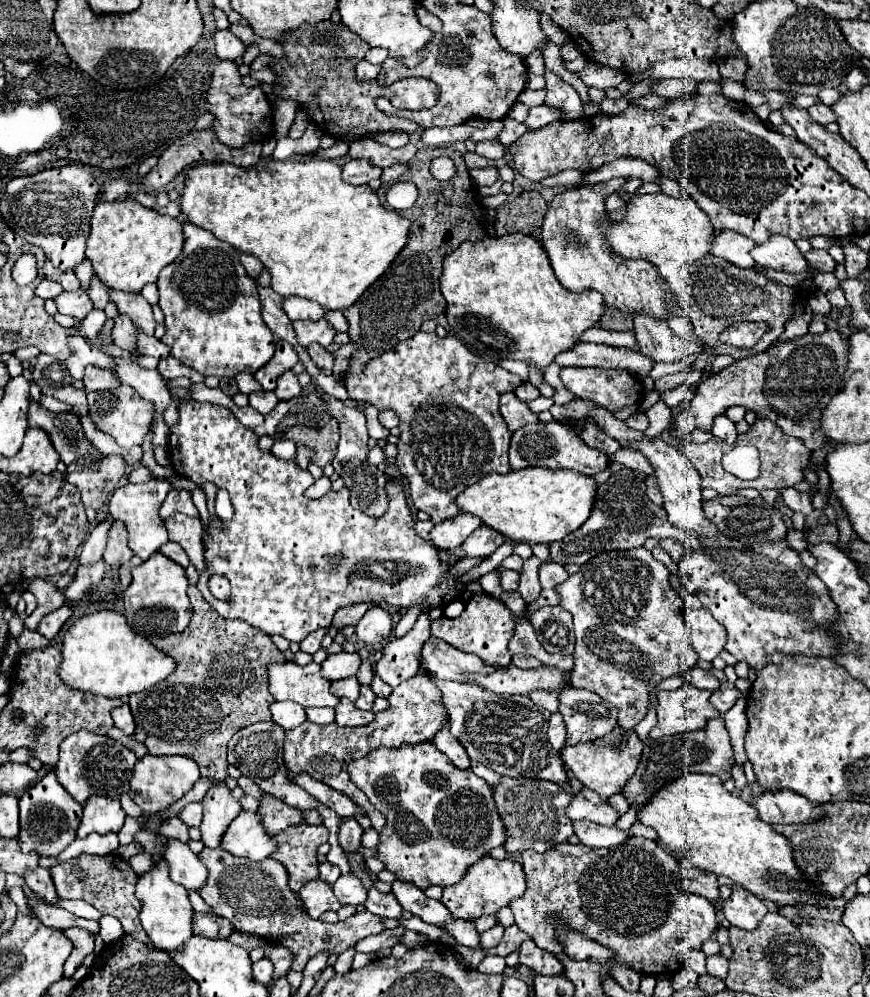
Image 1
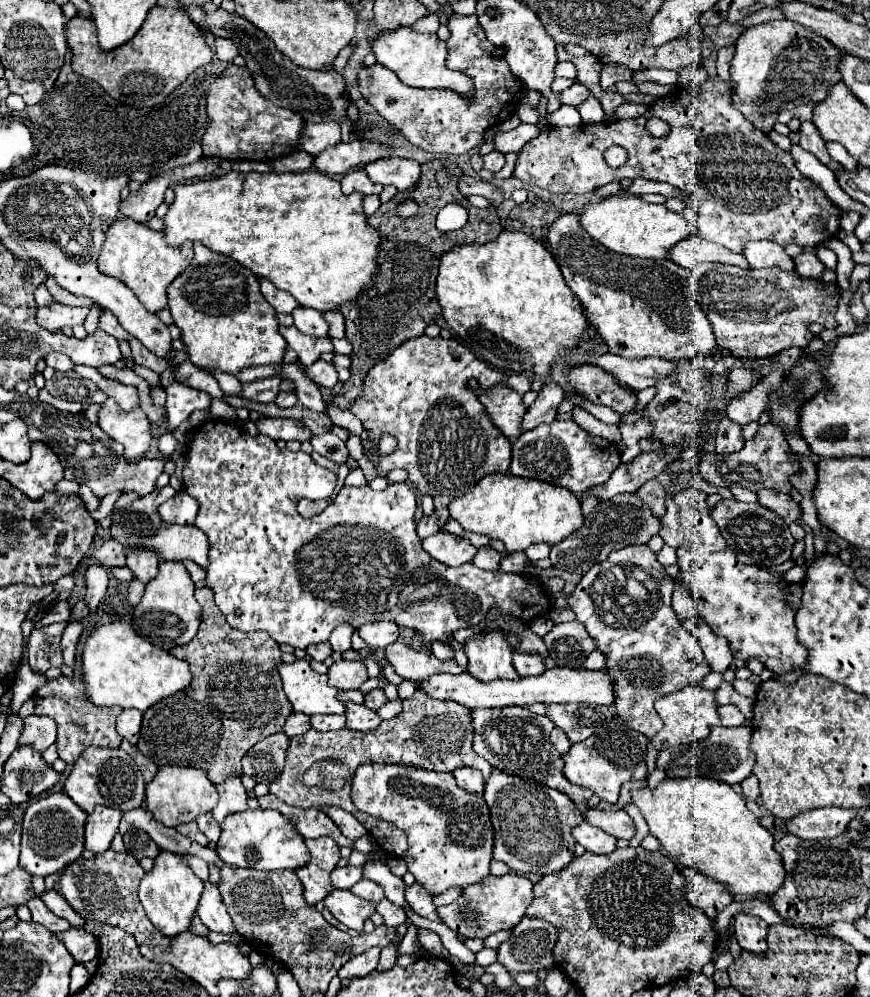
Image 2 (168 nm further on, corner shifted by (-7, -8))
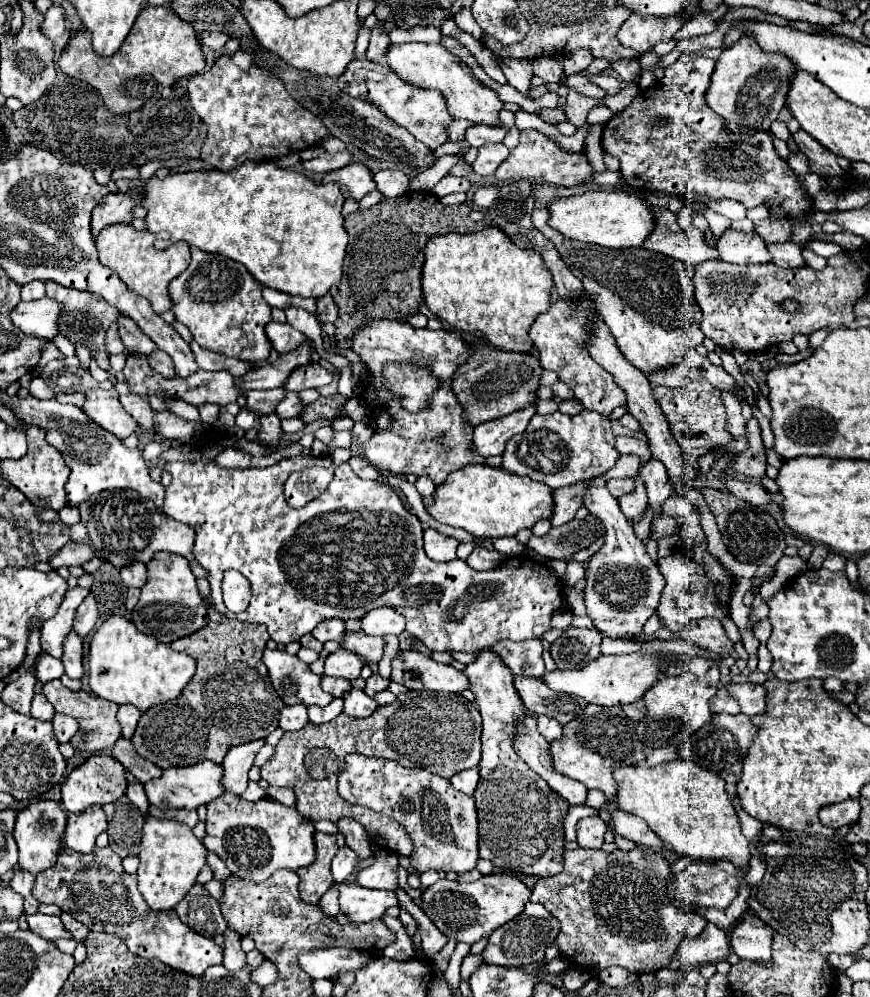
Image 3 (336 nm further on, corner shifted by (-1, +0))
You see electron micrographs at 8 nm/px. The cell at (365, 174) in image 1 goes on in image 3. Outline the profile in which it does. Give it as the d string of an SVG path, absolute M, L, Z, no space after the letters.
M353 161L341 169L335 169L335 171L329 171L325 177L323 177L323 183L337 183L345 195L345 199L363 199L367 193L371 193L375 189L375 181L369 173L369 169L359 163L359 161Z

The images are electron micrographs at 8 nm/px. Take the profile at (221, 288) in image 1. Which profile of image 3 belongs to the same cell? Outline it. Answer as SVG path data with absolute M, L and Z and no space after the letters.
M191 247L191 255L191 265L169 285L177 321L183 323L193 333L193 339L209 351L249 363L267 361L271 343L265 335L265 325L271 321L271 307L261 297L261 285L255 283L255 277L241 263L195 247Z

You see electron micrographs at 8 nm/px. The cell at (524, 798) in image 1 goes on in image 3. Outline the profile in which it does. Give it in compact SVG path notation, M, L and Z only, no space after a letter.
M481 651L463 673L469 679L469 691L475 695L483 717L481 779L473 795L479 815L479 857L489 859L497 869L509 873L535 877L557 875L563 871L563 819L569 805L523 763L513 747L517 725L525 715L525 707L513 687L513 675L501 663L499 655L491 651Z

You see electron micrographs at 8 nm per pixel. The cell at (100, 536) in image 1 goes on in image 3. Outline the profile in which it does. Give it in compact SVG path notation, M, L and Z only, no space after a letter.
M89 595L77 609L75 613L75 623L73 623L73 629L75 633L83 639L87 637L95 625L97 625L97 619L99 619L99 609L97 609L97 601L93 595Z

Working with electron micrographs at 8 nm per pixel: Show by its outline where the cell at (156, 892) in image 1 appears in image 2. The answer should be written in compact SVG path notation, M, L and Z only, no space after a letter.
M161 851L155 859L153 869L143 877L139 885L139 901L155 925L165 937L177 937L191 927L191 919L195 917L195 909L199 905L199 897L203 891L203 881L181 861L179 855Z

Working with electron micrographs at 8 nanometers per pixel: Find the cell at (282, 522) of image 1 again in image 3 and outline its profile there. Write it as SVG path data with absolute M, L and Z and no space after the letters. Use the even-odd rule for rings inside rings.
M297 455L297 457L291 457L291 459L283 459L279 461L277 465L273 467L264 468L247 468L247 469L221 469L215 465L215 461L209 461L209 463L165 463L165 471L171 473L171 483L167 485L167 495L165 495L165 501L163 501L163 513L167 513L169 517L189 525L195 529L195 545L193 545L193 555L195 559L209 571L209 583L211 583L211 589L213 589L213 601L215 601L215 609L229 617L229 619L239 619L239 621L249 621L249 623L263 623L267 625L269 629L269 637L273 641L277 641L279 645L287 645L291 641L299 641L305 633L311 633L315 629L317 623L325 621L325 619L361 619L367 611L375 609L375 607L393 607L395 611L399 611L405 619L407 619L407 631L419 639L427 649L431 651L465 651L465 653L477 653L479 649L485 649L485 647L491 647L493 643L497 641L503 641L503 639L511 639L511 641L523 641L523 639L543 639L543 635L551 629L551 617L557 609L561 609L563 605L563 583L561 579L555 579L551 575L551 571L547 571L547 565L545 563L539 563L529 559L529 557L511 557L507 559L507 563L503 563L503 567L497 567L497 569L489 569L489 571L473 571L471 567L467 567L465 561L447 561L447 563L435 563L431 559L427 559L425 551L423 551L423 525L421 521L411 515L399 495L385 483L377 483L377 481L365 481L365 479L359 479L357 481L357 475L353 473L353 469L349 467L349 463L343 463L341 467L335 467L335 475L333 475L333 483L337 487L341 487L341 497L339 497L339 491L331 491L327 489L325 493L321 493L319 497L315 497L309 507L301 507L301 509L293 509L287 505L285 497L283 497L283 485L287 481L287 477L299 469L305 469L305 467L311 467L311 465L323 465L323 467L331 467L331 457L325 455L325 457L303 457L303 455ZM227 569L237 569L241 571L249 581L251 581L251 591L253 591L253 599L249 603L249 607L243 611L243 613L233 613L225 607L221 595L221 581L223 581L223 573Z

